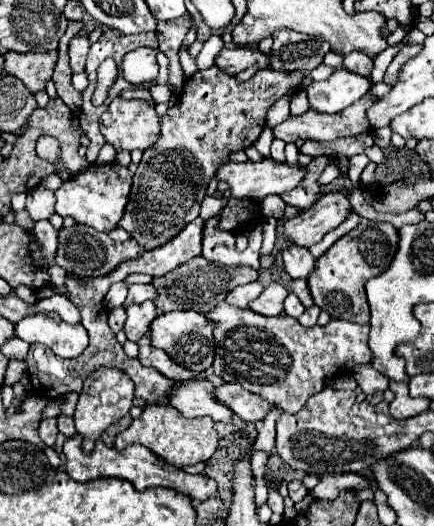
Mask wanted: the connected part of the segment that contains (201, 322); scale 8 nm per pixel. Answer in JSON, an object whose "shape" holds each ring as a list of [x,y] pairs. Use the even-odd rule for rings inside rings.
{"shape":[[[172,311],[158,315],[150,325],[152,345],[164,349],[178,365],[200,373],[212,367],[214,363],[214,323],[206,315],[196,311]]]}

